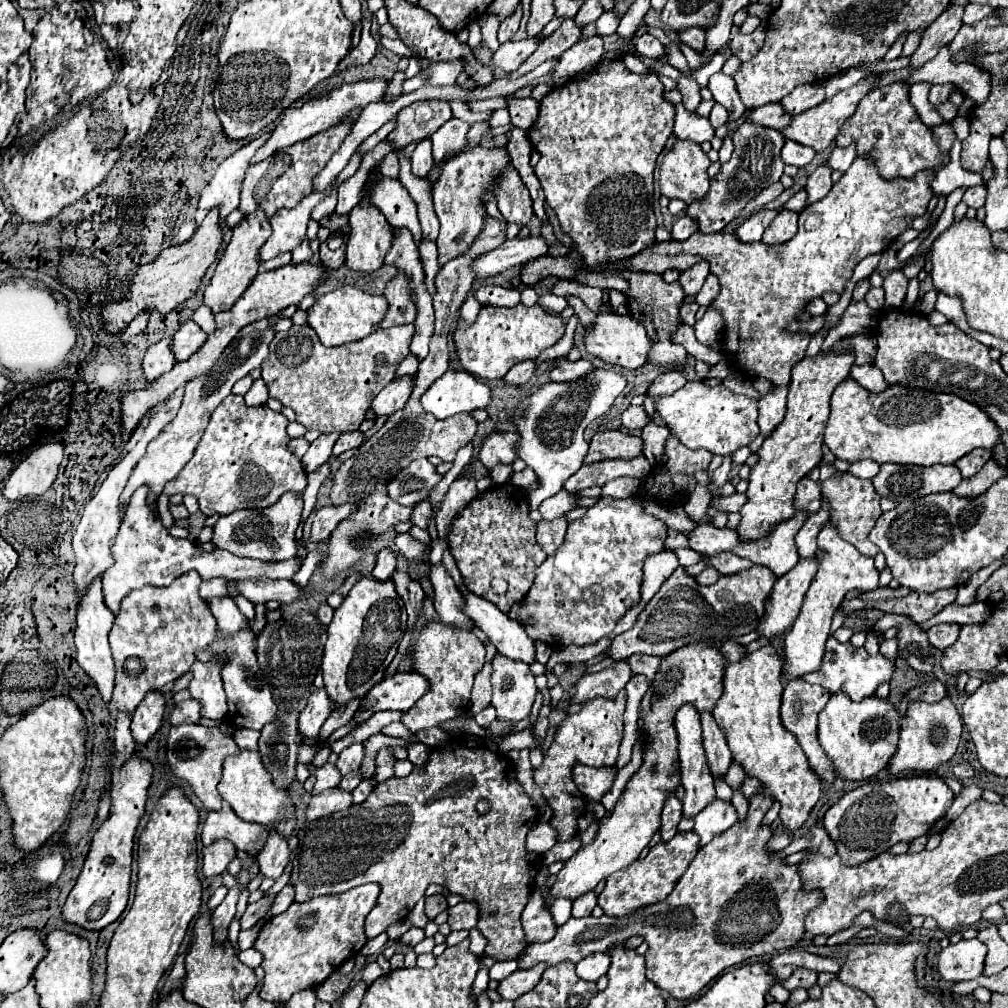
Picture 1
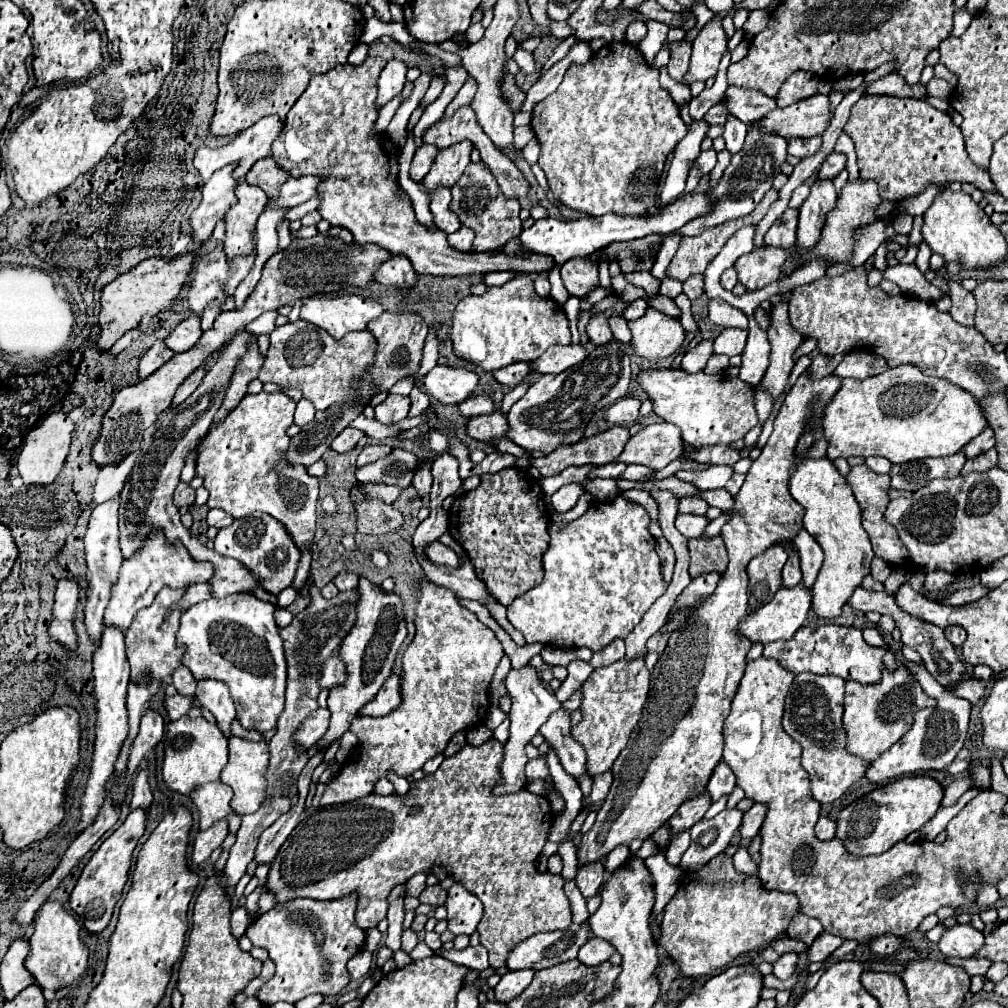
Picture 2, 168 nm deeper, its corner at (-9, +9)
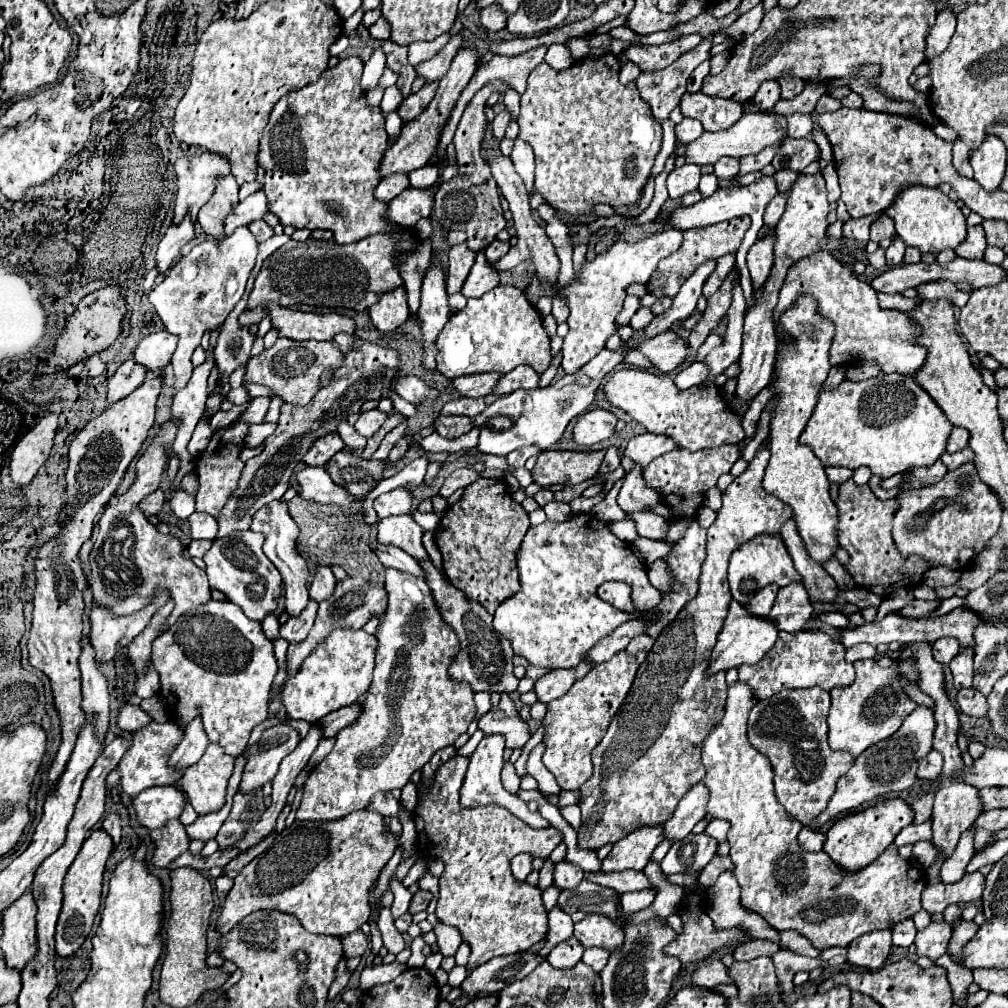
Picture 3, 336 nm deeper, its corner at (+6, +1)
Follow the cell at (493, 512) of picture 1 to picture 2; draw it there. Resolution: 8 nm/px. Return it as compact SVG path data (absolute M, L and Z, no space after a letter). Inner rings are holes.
M508 467L498 473L484 473L480 479L482 483L474 491L462 493L454 499L448 511L448 533L464 547L476 569L476 575L488 585L490 595L508 607L516 597L542 581L542 555L548 549L550 513L540 483L520 467Z

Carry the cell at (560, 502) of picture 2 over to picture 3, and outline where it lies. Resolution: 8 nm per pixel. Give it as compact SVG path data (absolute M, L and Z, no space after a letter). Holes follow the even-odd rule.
M549 501L549 505L545 505L543 511L549 521L565 521L571 515L571 507L567 503L559 503L559 501Z

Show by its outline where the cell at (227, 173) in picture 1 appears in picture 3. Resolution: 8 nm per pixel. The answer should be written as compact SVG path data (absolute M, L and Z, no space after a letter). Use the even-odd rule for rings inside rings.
M187 215L181 223L173 223L165 231L157 249L157 267L161 273L165 273L173 265L173 261L181 253L181 247L195 237L195 229L197 229L197 223L191 221L191 217Z

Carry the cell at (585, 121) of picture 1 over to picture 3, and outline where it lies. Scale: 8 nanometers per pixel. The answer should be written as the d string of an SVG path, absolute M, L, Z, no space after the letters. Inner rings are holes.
M613 53L601 57L585 57L569 69L555 71L547 63L533 69L527 91L521 95L521 113L517 117L519 137L535 151L535 189L557 211L569 215L593 213L595 205L611 205L615 209L631 207L639 201L641 191L651 175L653 161L661 149L661 123L653 117L647 101L641 99L635 83L619 83L621 59Z

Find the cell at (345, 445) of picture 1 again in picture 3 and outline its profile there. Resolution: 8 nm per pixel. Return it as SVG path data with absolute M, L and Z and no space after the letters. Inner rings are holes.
M329 433L327 437L321 437L313 443L309 453L303 457L303 463L311 465L311 467L325 465L325 461L329 461L333 455L337 455L343 449L345 449L345 443L339 437L339 433Z

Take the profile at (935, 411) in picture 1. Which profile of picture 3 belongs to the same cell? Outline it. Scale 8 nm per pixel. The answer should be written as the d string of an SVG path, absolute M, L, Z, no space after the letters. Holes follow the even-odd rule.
M879 375L865 381L843 381L835 391L821 391L815 411L807 421L799 441L809 445L819 461L829 467L849 467L857 469L861 465L869 467L873 475L891 477L895 473L909 471L913 467L927 467L933 465L945 451L947 439L953 431L953 423L945 417L939 409L935 399L921 387L913 377L899 377L893 375Z

